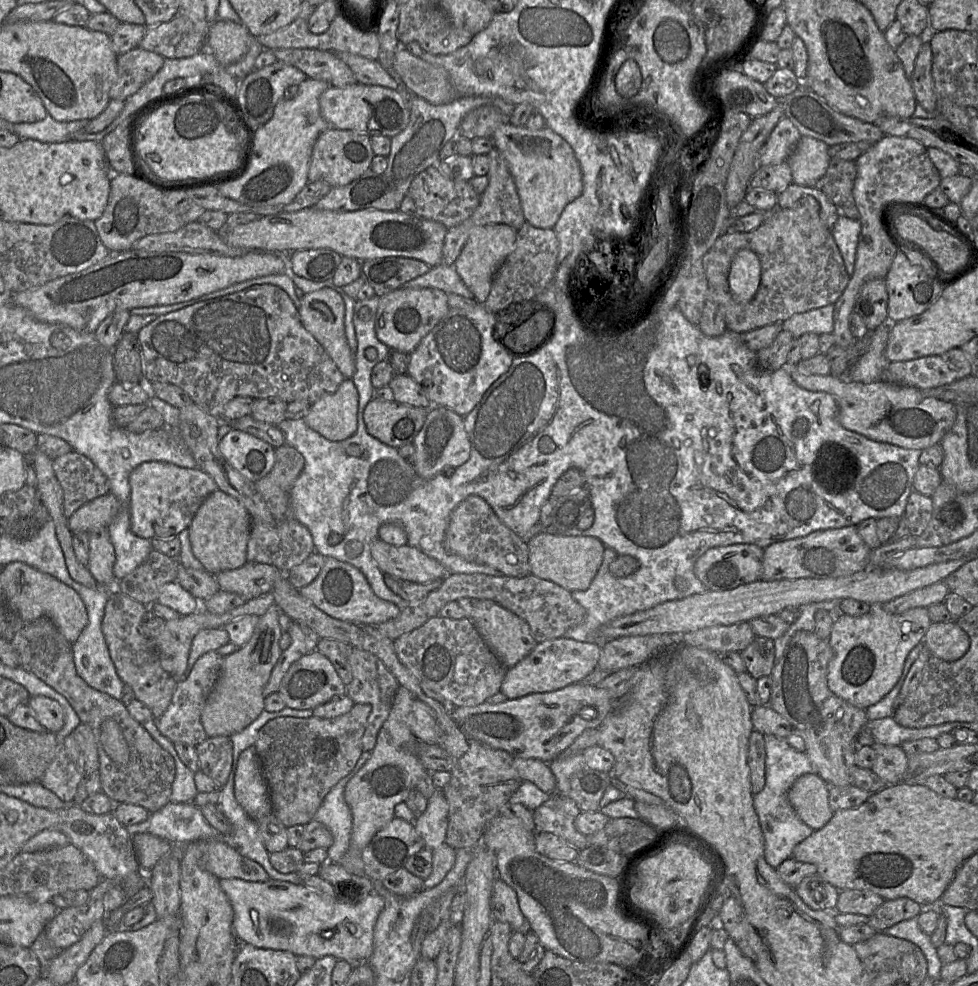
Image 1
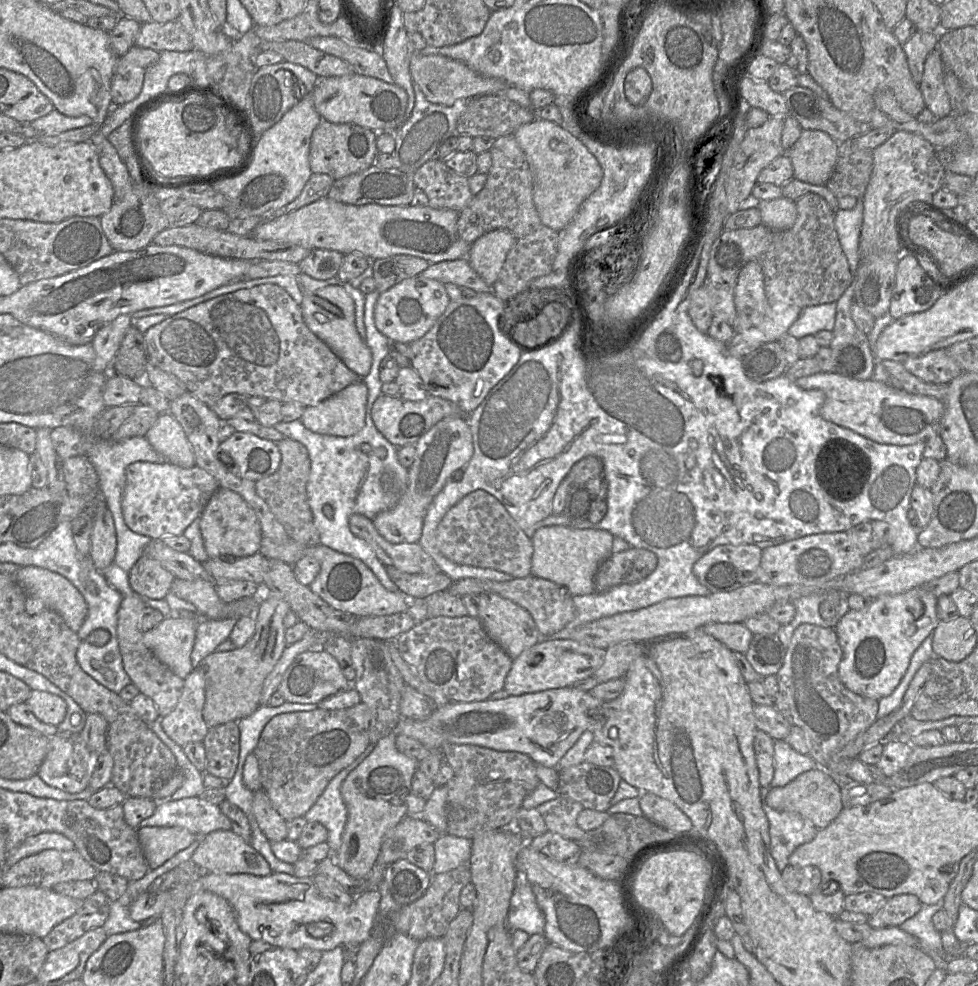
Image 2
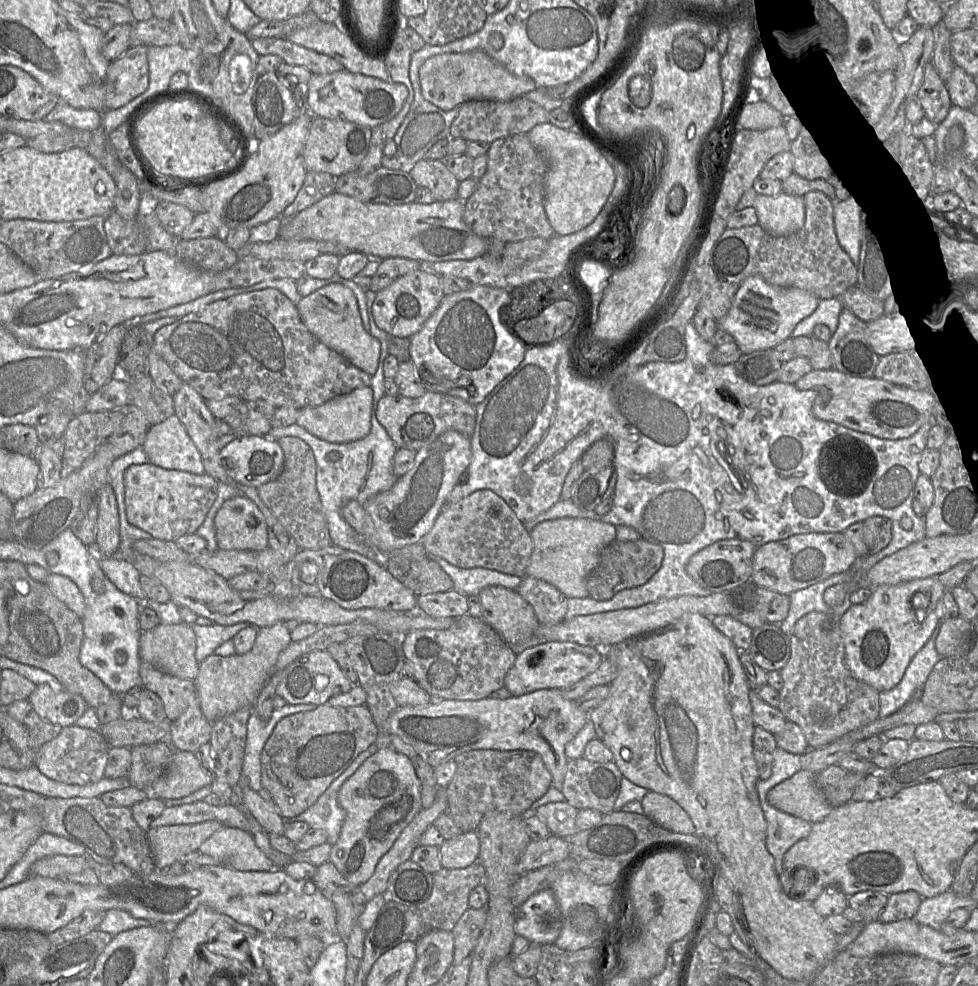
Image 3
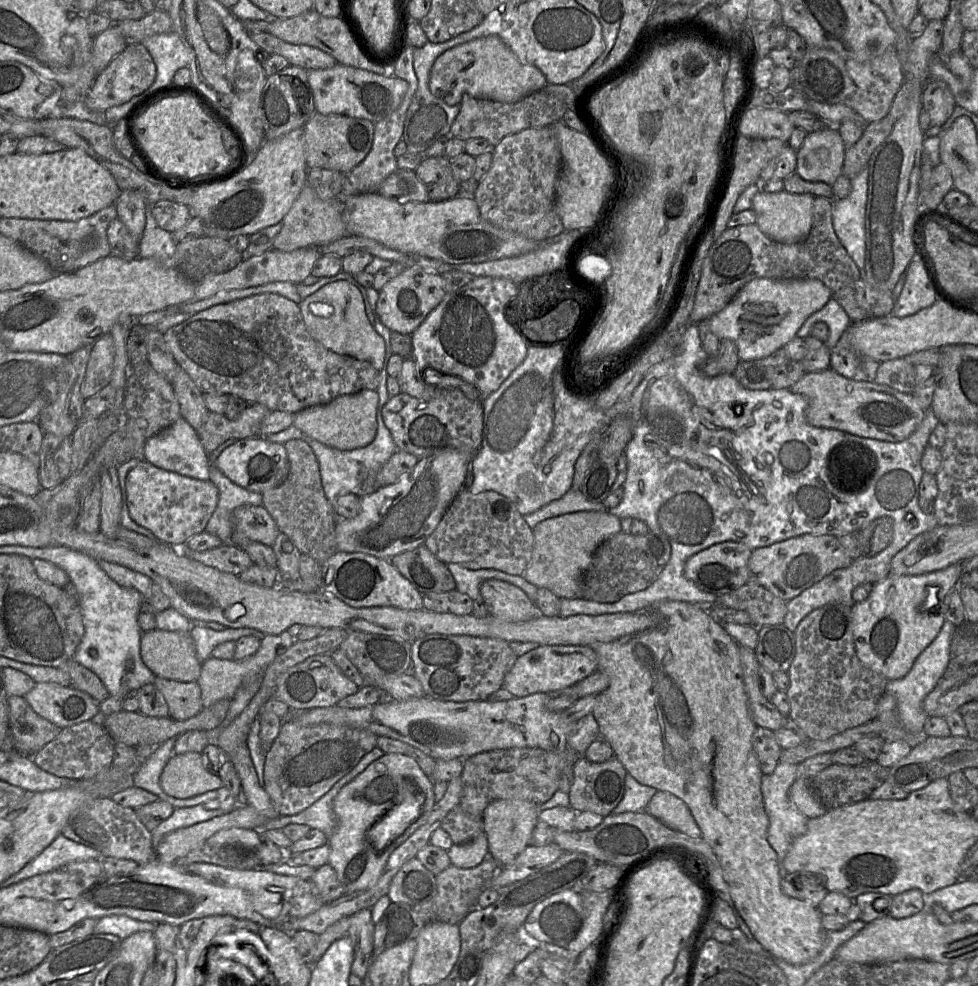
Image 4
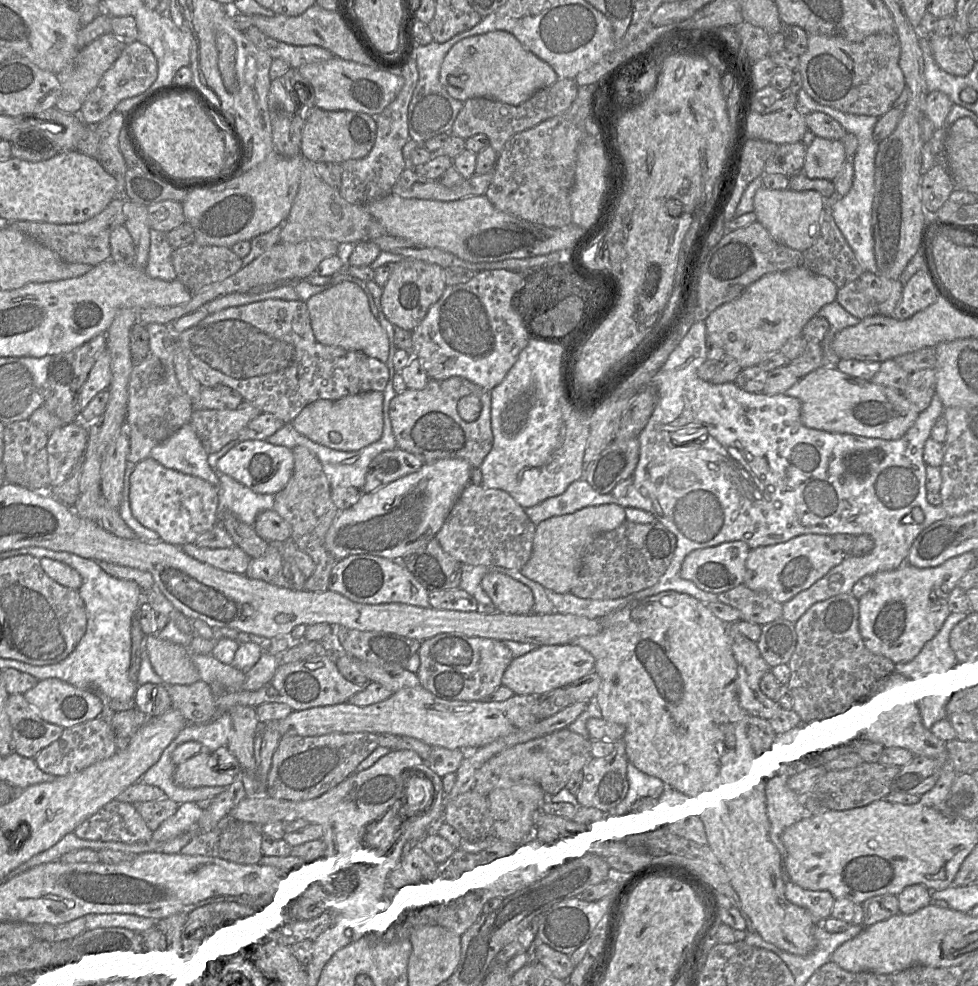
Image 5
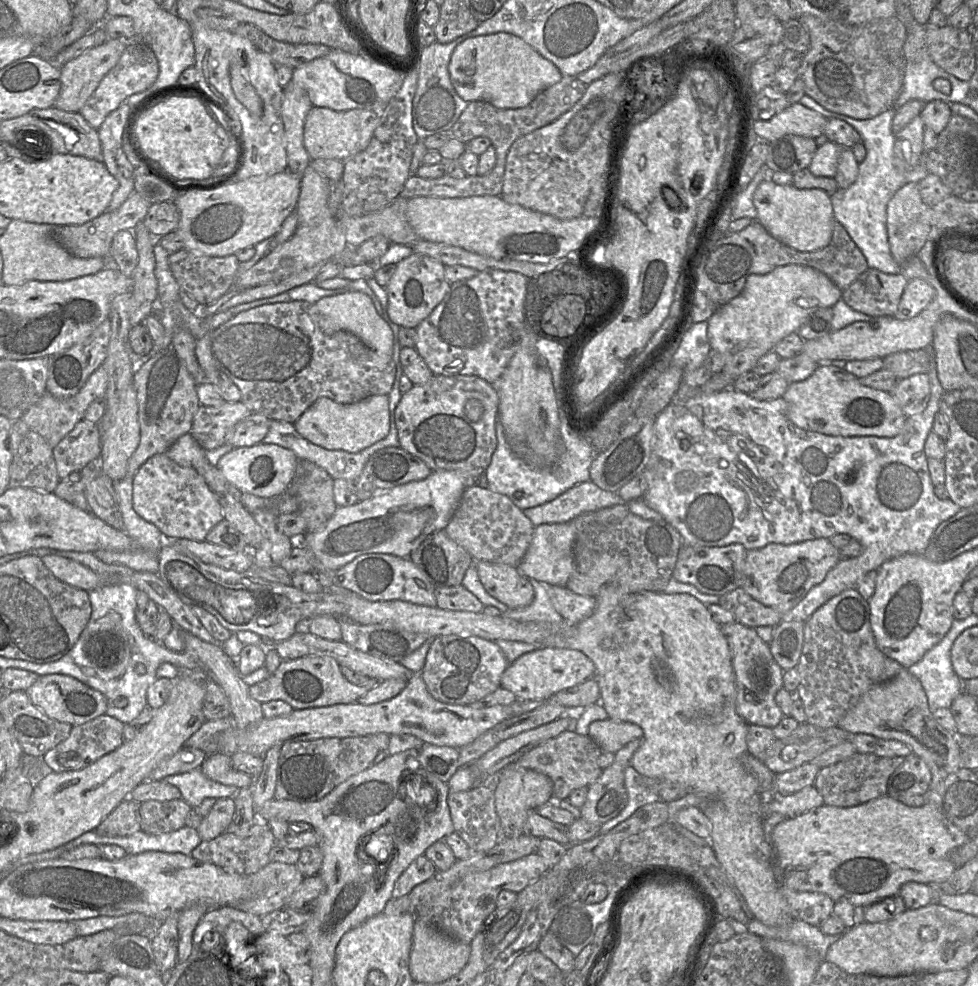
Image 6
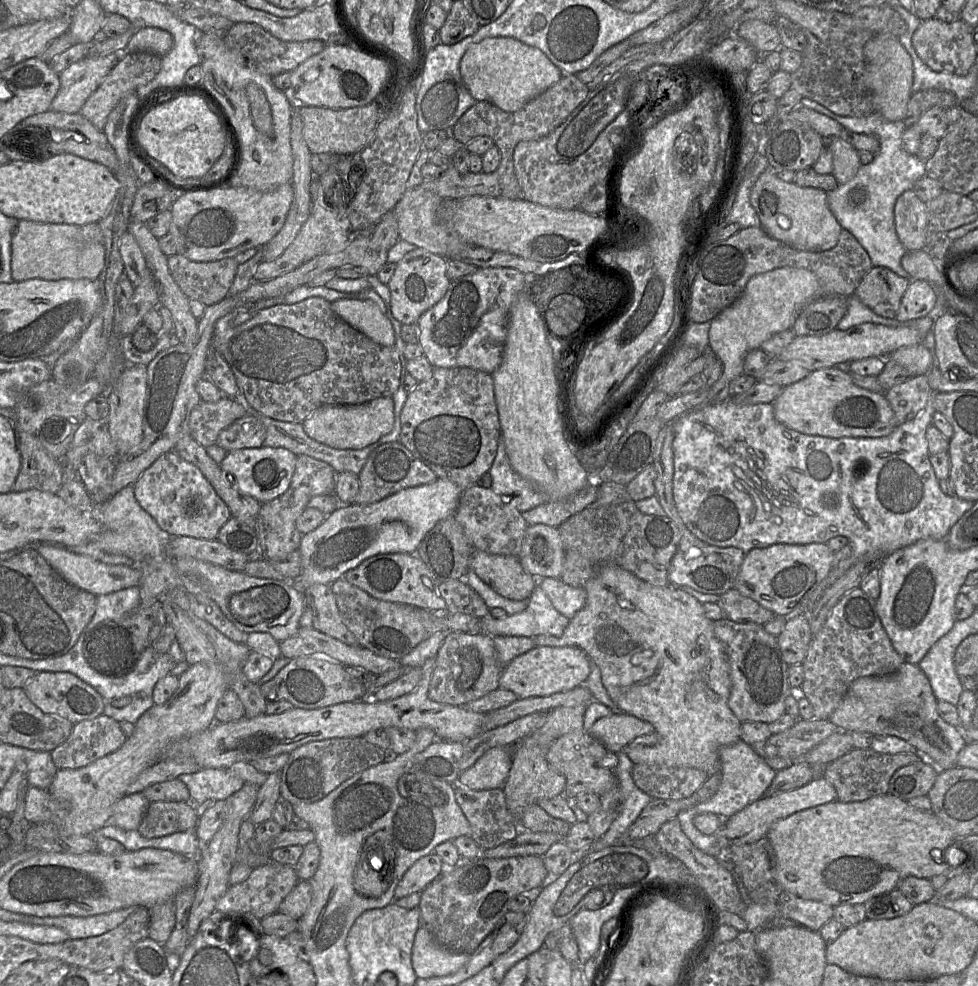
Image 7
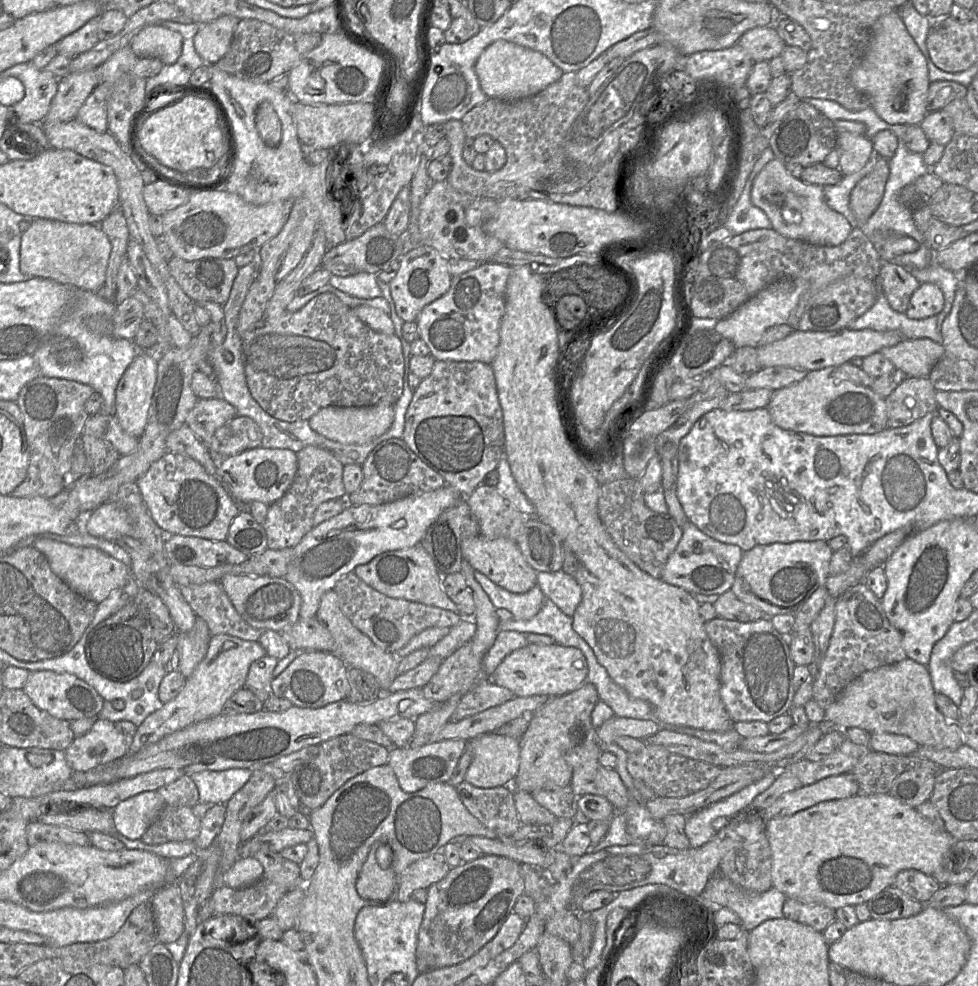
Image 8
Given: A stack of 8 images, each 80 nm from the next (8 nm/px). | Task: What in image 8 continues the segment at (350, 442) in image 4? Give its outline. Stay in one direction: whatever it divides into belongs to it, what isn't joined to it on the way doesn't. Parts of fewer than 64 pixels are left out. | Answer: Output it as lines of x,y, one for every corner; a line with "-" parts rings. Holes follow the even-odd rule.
394,405
337,407
327,406
318,410
309,419
309,426
316,433
344,444
363,444
386,432
394,420

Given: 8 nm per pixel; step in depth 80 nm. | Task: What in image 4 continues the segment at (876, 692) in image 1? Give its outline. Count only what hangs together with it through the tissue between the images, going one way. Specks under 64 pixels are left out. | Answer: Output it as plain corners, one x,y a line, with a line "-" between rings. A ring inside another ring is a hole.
961,563
922,575
888,575
875,583
867,599
852,607
851,630
855,651
859,660
871,670
882,674
888,680
904,677
911,669
918,655
936,638
945,622
950,597
948,593
958,589
962,576

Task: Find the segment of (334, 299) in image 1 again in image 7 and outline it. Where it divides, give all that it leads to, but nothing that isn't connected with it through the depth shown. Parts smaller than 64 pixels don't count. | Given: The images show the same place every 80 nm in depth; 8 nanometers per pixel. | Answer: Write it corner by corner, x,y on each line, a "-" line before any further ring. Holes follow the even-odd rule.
339,299
331,302
332,311
374,342
394,346
391,322
371,300

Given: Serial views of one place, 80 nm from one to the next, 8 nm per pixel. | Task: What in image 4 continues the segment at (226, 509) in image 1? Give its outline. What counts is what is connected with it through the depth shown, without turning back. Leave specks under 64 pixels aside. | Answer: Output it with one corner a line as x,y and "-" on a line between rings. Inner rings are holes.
242,505
233,511
232,516
234,530
231,543
225,544
241,545
247,540
252,540
272,547
280,534
277,523
263,506

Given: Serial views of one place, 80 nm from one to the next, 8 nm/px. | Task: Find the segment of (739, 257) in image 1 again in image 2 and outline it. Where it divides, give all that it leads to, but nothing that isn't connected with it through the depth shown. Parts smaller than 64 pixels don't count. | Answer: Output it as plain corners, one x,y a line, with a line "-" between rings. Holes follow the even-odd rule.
755,261
746,263
739,272
734,290
734,304
736,317
731,325
734,332
740,333
751,327
756,327
765,335
766,343
778,340
786,335
789,327
802,311
802,308
794,305
789,306
782,313
776,313
771,309
765,294
762,268

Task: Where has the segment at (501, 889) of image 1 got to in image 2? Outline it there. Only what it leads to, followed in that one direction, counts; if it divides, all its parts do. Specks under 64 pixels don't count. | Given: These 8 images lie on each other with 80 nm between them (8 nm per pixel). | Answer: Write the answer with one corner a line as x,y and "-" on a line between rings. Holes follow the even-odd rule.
519,873
510,901
507,925
511,931
521,930
529,936
543,934
545,917
526,878

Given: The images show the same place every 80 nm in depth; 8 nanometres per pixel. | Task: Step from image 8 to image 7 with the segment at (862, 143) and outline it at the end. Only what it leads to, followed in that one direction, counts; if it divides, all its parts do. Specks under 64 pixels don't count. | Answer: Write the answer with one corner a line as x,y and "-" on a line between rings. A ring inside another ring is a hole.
840,136
832,138
829,143
825,139
825,148
833,153
833,176
839,185
853,179
862,166
859,151

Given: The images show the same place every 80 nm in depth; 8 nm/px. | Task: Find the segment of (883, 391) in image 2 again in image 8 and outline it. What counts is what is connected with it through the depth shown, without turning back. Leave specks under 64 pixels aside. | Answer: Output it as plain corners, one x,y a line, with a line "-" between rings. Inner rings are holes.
838,367
809,371
801,381
775,390
767,409
778,427
814,436
875,434
887,429
885,400
871,388
854,384

